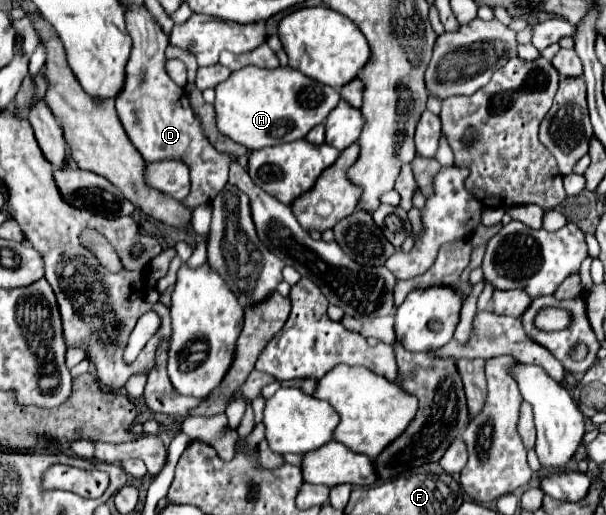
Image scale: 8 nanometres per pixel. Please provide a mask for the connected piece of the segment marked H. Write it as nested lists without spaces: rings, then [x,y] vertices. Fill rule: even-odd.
[[[245,67],[231,73],[227,81],[217,85],[215,93],[219,131],[233,141],[245,145],[249,151],[305,139],[305,135],[315,125],[323,123],[331,109],[335,109],[341,101],[337,89],[309,79],[291,67]]]

